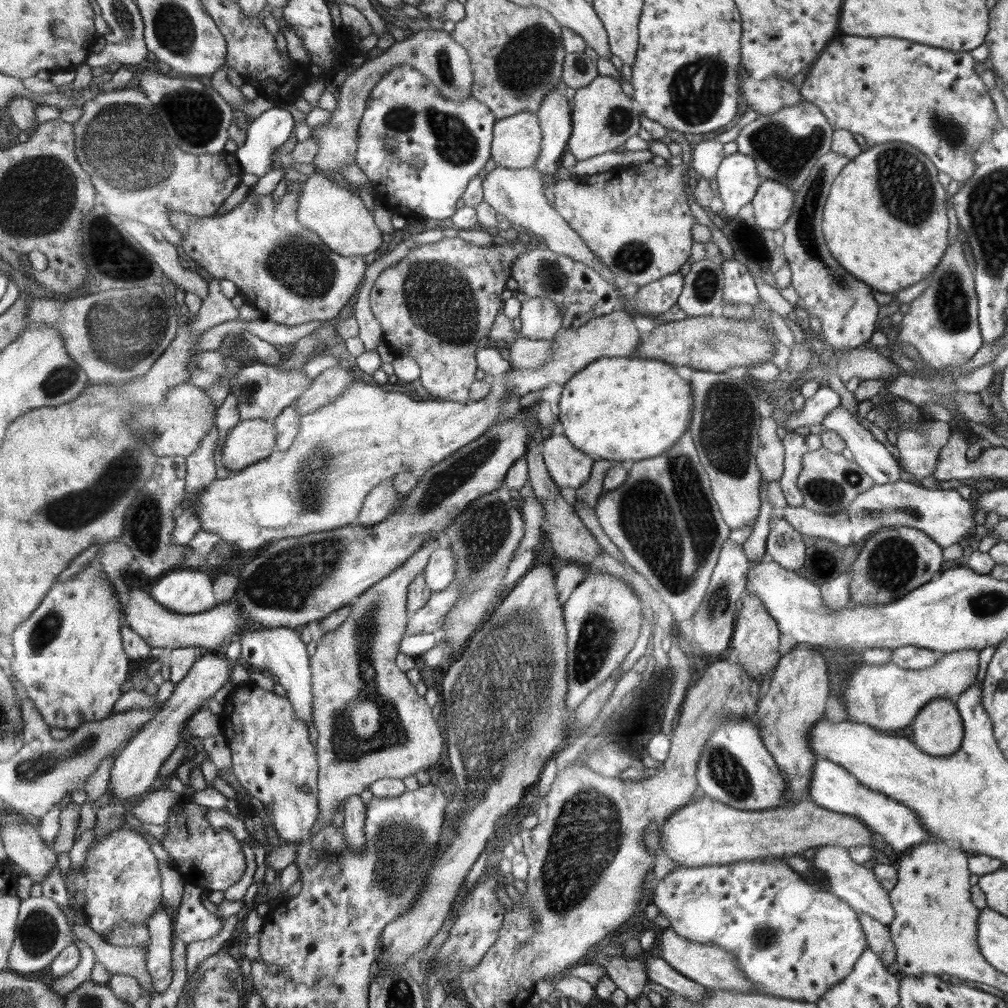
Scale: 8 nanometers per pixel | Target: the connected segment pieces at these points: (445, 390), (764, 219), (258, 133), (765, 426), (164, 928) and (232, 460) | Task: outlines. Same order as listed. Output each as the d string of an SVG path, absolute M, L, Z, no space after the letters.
M444 237L432 244L421 244L410 248L406 256L399 257L396 264L381 271L372 286L369 301L373 315L378 319L384 340L394 345L399 361L403 356L416 359L421 369L420 384L426 388L431 398L441 398L466 404L471 385L478 370L475 354L477 344L483 336L488 336L496 315L504 301L502 292L506 282L512 277L514 259L532 247L519 239L512 244L482 247L460 237Z
M762 180L752 199L757 232L778 230L790 217L794 207L795 194L784 184L774 180Z
M277 106L252 119L244 145L234 154L243 173L260 178L272 170L273 153L292 136L296 126L292 113Z
M773 418L762 420L759 442L761 443L756 455L756 464L762 478L768 482L776 482L783 475L785 449L776 433L777 426Z
M166 906L159 909L145 924L146 929L150 933L150 945L148 945L147 954L147 971L150 973L153 984L155 985L155 993L161 994L170 985L172 981L172 949L173 949L173 925L165 912Z
M261 419L239 420L225 436L223 450L221 450L222 460L220 460L219 466L224 466L226 470L230 470L230 474L234 473L259 460L266 459L275 451L275 447L275 429L272 422Z

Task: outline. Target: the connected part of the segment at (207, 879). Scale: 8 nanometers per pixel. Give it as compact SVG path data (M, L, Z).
M189 798L188 803L182 803L176 806L176 809L170 809L168 819L166 819L166 837L161 840L161 846L171 857L172 868L180 872L185 884L191 883L207 892L226 891L230 886L238 883L242 879L248 864L243 853L243 846L234 836L230 829L215 831L205 818L206 807L198 804Z

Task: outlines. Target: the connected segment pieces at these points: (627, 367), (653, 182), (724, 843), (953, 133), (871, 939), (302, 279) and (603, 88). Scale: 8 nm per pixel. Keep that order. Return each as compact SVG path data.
M602 356L584 369L579 370L564 385L559 403L559 421L564 426L564 434L581 452L595 461L606 459L630 464L642 458L654 458L672 448L678 438L689 429L694 411L692 386L680 378L677 370L659 359L644 359L620 356Z
M652 162L640 164L639 166L633 165L621 165L615 167L613 170L601 172L592 175L575 175L570 178L562 179L556 182L553 187L554 191L554 204L557 213L570 225L572 230L576 231L576 234L584 240L584 244L598 256L598 259L611 270L615 279L615 285L619 287L622 283L636 284L636 286L646 286L653 280L661 279L662 276L668 276L670 274L678 273L682 268L682 265L688 262L691 255L691 248L694 240L692 240L692 225L698 223L688 204L688 197L686 193L686 183L684 181L683 166L671 166L667 164L664 167L659 168Z
M699 792L690 798L684 808L674 811L659 828L665 861L674 861L682 867L756 862L765 858L782 859L826 845L844 849L850 846L870 846L874 834L860 820L822 808L809 798L809 794L800 796L798 802L775 809L749 811L732 808Z
M838 36L838 40L832 39L826 43L826 48L822 48L822 53L818 55L814 63L810 64L808 76L805 76L805 80L800 86L800 93L802 93L804 100L814 104L814 106L818 106L834 131L848 130L848 132L854 134L861 134L864 140L866 140L866 144L872 147L894 141L910 144L910 146L917 148L922 154L925 154L938 171L940 170L940 172L948 174L951 180L956 180L959 185L962 185L968 178L972 178L972 175L977 170L977 166L974 163L974 152L986 140L990 140L994 136L994 124L999 120L994 102L990 97L989 89L982 79L980 79L976 71L974 71L975 63L976 61L970 55L970 51L954 52L952 50L946 50L946 48L936 48L928 46L927 44L889 36Z
M862 912L857 914L870 950L875 952L884 964L894 964L896 960L896 945L894 945L892 937L890 937L889 928Z
M299 190L287 191L286 194L281 198L279 203L273 201L272 193L268 196L254 196L250 191L242 203L238 204L235 208L230 210L228 213L223 215L216 215L214 217L198 217L183 213L180 211L170 211L168 213L168 220L170 224L182 234L182 248L185 250L185 254L188 254L192 260L195 260L197 264L202 266L204 270L212 274L213 278L232 280L237 286L238 293L246 297L246 303L251 304L254 308L261 310L265 318L271 321L285 324L286 326L298 326L300 324L308 324L308 322L326 322L332 320L336 315L340 314L342 307L351 299L351 296L356 292L360 282L365 276L366 264L362 256L340 256L332 252L314 232L304 228L298 218L296 218L296 211L298 210L298 195Z
M598 75L588 86L576 89L572 112L572 132L567 144L577 162L614 151L622 146L630 136L640 130L638 104L622 91L620 82L608 75Z

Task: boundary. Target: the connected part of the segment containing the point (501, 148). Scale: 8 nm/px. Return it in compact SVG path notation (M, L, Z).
M518 112L493 126L491 157L496 166L509 170L535 166L542 147L542 132L534 112Z

